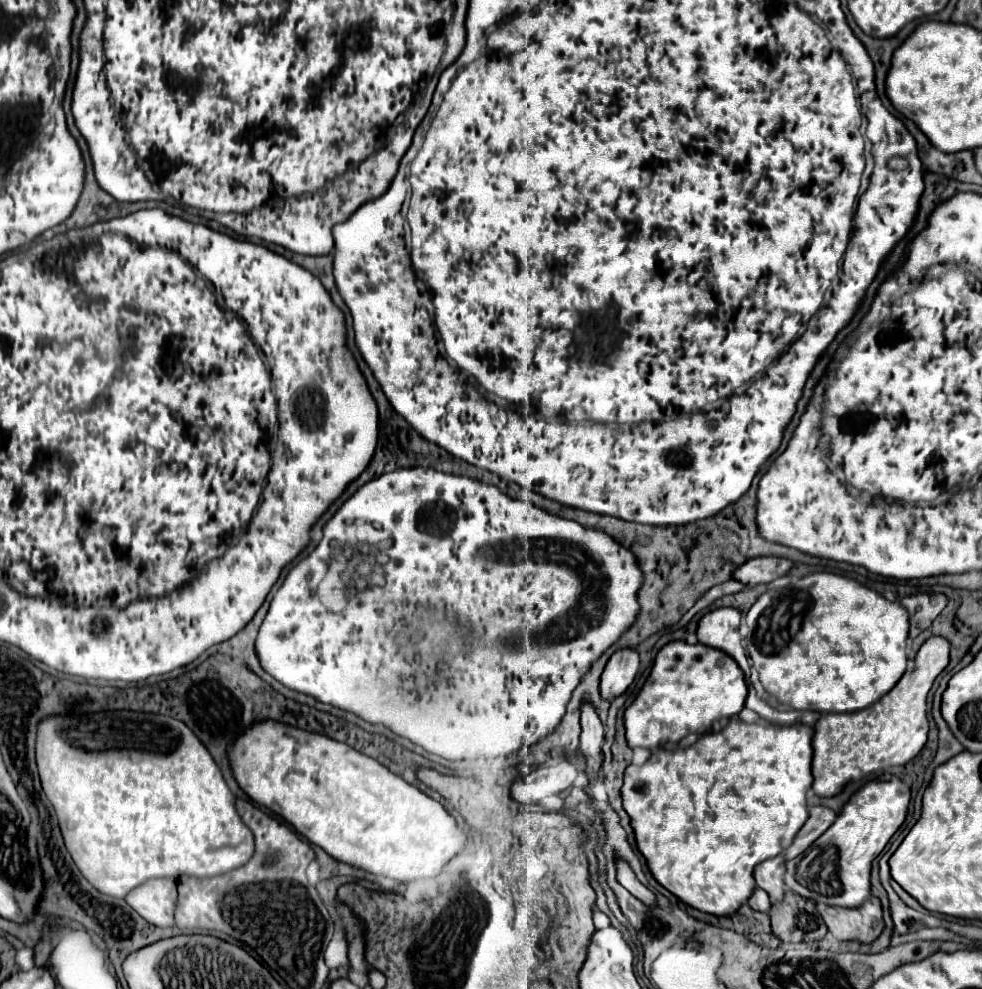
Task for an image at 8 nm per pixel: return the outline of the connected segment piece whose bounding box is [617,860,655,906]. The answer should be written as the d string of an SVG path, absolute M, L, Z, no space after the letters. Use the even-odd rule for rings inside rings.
M623 860L617 864L617 880L619 880L621 886L625 886L625 888L627 888L637 900L641 900L645 906L655 906L655 894L653 894L649 888L645 888L645 886L635 878L633 870L631 870L629 864L623 862Z

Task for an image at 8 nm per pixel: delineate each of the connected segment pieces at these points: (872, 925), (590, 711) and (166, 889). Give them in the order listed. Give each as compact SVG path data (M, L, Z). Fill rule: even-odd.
M871 896L859 908L835 908L825 906L821 916L837 940L857 940L863 944L871 944L875 938L881 936L885 922L881 912L879 898Z
M583 700L581 704L581 744L579 750L585 756L587 762L587 774L591 778L591 784L595 784L597 780L597 772L601 768L603 762L603 754L601 754L601 744L603 744L603 726L601 720L593 708L593 704L589 700Z
M159 878L159 880L147 880L145 884L133 888L125 896L125 902L151 924L173 926L175 896L177 896L175 880Z

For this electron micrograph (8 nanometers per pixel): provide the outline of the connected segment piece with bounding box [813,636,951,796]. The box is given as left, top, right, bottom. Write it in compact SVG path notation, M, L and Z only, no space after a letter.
M931 636L901 680L873 706L851 714L823 714L815 724L813 736L813 792L819 796L835 796L841 788L871 772L901 766L913 760L927 742L927 694L935 678L949 664L951 644L943 636Z

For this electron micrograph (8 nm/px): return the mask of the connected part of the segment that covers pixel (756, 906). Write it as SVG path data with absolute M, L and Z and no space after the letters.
M755 888L755 890L753 890L753 894L751 894L751 898L747 900L747 904L749 904L753 910L759 910L759 912L769 912L769 908L771 908L771 902L769 902L767 892L761 890L761 888Z

